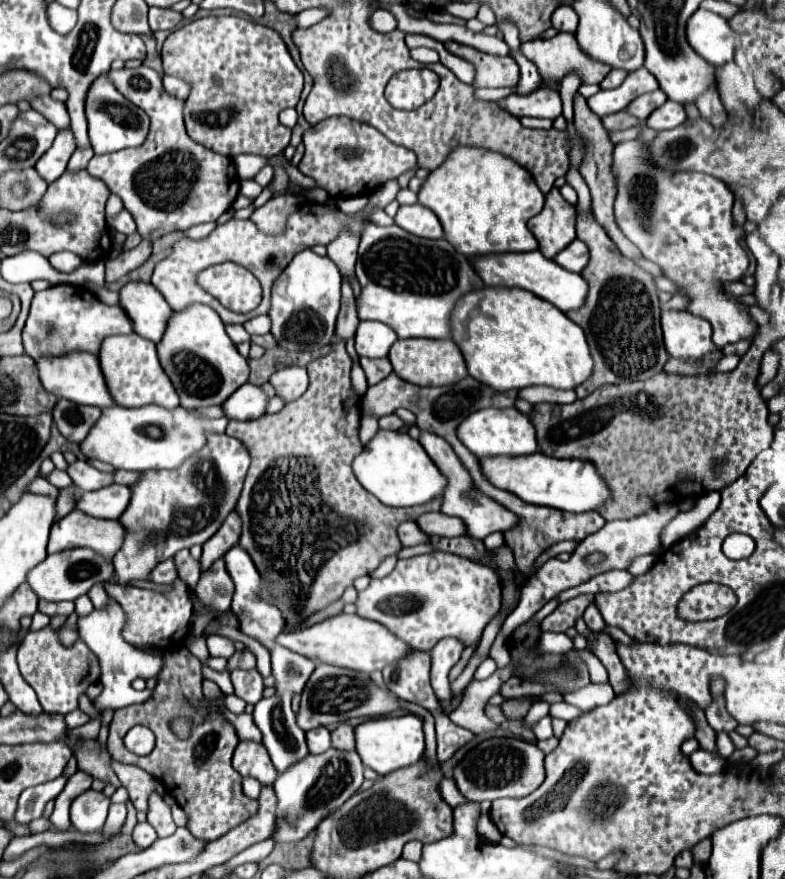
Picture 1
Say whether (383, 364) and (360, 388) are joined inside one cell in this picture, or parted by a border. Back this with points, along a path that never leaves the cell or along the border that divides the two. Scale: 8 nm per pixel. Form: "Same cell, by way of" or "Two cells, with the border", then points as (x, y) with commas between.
Two cells, with the border (360, 358), (361, 367), (363, 367), (363, 371), (365, 371), (365, 375), (367, 375), (367, 383), (369, 383), (369, 386)

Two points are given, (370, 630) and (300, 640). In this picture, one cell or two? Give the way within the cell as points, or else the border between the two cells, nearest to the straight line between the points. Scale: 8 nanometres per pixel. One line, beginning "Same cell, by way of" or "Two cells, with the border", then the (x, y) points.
Same cell, by way of (335, 638)

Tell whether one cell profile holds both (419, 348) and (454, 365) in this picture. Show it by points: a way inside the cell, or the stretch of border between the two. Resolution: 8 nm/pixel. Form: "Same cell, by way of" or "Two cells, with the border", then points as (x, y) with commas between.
Same cell, by way of (439, 355)

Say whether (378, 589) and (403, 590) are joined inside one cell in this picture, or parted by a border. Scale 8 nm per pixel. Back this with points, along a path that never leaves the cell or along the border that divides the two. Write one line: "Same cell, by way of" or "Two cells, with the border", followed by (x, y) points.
Same cell, by way of (390, 589)

